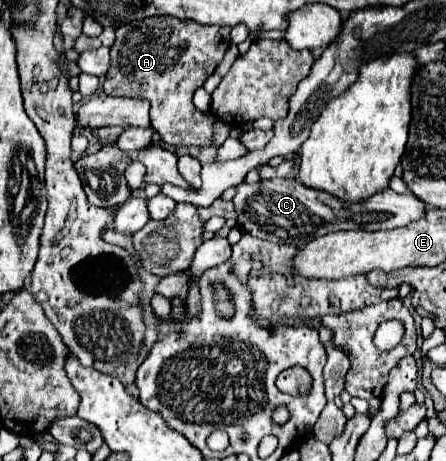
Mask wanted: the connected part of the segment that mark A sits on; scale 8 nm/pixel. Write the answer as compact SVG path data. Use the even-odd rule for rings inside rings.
M152 16L124 24L116 30L116 42L110 48L110 70L104 80L104 92L108 96L148 100L152 126L166 144L210 146L214 118L198 112L192 96L216 70L228 46L228 26L202 26L174 16Z

